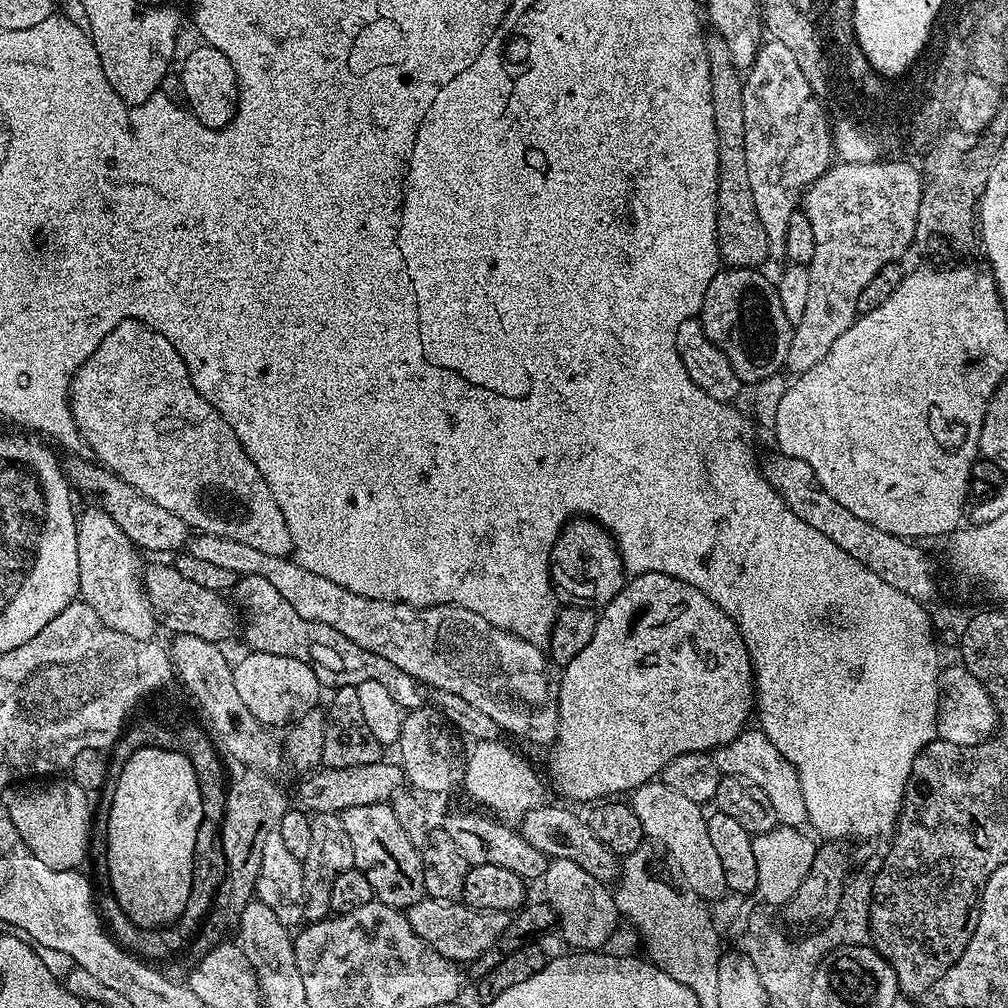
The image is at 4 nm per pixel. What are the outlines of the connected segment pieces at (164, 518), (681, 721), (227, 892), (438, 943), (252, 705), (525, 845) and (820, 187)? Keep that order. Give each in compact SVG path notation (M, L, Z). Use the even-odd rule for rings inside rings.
M80 456L65 459L62 464L64 477L77 493L85 492L88 496L96 496L95 503L103 508L106 514L110 514L114 522L118 522L122 534L126 534L126 538L130 538L130 542L135 544L137 549L145 553L148 551L176 554L187 545L190 529L186 522L182 522L182 518L178 518L178 514L170 514L170 510L162 510L158 502L150 502L150 498L146 498L134 486L130 486L122 478L109 472L103 464L92 458L87 459L83 460Z
M647 572L641 576L632 576L608 604L599 613L596 622L596 633L590 638L589 644L581 650L570 662L563 665L558 676L560 701L558 702L558 728L554 743L547 749L548 776L552 784L568 800L588 800L600 802L608 798L616 798L621 794L631 794L638 786L655 780L660 772L677 755L691 752L705 752L709 749L721 748L726 742L738 738L738 734L745 731L748 715L754 712L754 685L752 682L752 665L746 644L740 640L740 628L724 611L702 590L682 582L676 576L667 576L661 572Z
M248 770L236 781L231 781L230 787L224 797L222 811L224 811L224 825L219 825L220 851L222 853L223 876L217 887L216 896L213 898L212 906L208 915L204 917L195 937L194 944L200 947L201 953L209 952L217 944L223 944L233 935L234 929L239 925L242 918L242 910L254 899L256 883L258 882L258 870L262 868L262 846L266 846L266 838L270 838L272 832L279 829L282 818L290 811L290 804L284 797L284 792L275 784L271 775L255 770Z
M419 900L406 909L406 915L414 934L422 938L431 948L447 960L471 962L496 944L496 939L506 930L510 919L506 912L489 912L478 908L469 908L463 902L451 900Z
M249 651L247 655L235 661L234 686L246 710L250 710L260 724L291 726L307 712L317 711L322 685L310 665L298 662L298 658L282 658L278 654Z
M456 812L453 816L448 816L442 820L442 827L450 838L454 838L454 846L462 850L462 858L466 858L468 865L481 864L482 866L506 866L506 870L514 870L526 882L539 881L543 877L544 871L548 868L549 857L542 854L542 850L534 850L530 842L515 827L507 828L499 819L490 820L486 816L474 816L470 812Z
M885 160L871 164L833 163L820 177L809 184L802 193L802 211L810 220L814 230L814 256L806 265L810 274L810 290L807 291L806 311L802 313L802 322L792 329L790 350L786 363L787 371L799 374L818 366L826 358L826 350L838 342L842 334L858 315L856 299L862 294L862 286L870 282L882 270L882 266L897 263L900 255L913 247L918 222L918 202L922 196L922 172L919 167L907 164L904 160Z

